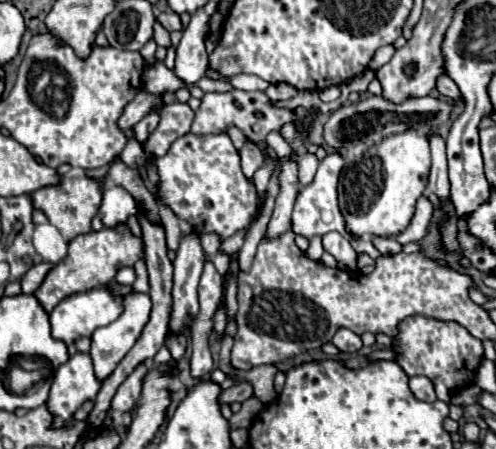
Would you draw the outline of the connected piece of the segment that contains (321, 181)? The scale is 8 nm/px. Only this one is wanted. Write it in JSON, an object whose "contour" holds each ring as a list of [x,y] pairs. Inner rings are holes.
{"contour":[[[330,153],[326,155],[320,165],[318,165],[318,173],[312,181],[312,185],[304,187],[300,193],[298,193],[298,199],[296,199],[296,205],[294,205],[294,213],[292,213],[292,229],[294,233],[298,235],[304,235],[304,237],[314,237],[314,235],[326,235],[330,231],[338,231],[340,235],[344,235],[352,247],[357,252],[364,252],[371,258],[376,260],[381,254],[374,247],[371,238],[364,240],[364,238],[354,238],[354,235],[350,235],[350,231],[346,231],[346,219],[342,219],[342,211],[338,207],[338,175],[342,171],[342,165],[344,165],[344,159],[338,155],[338,153]]]}

